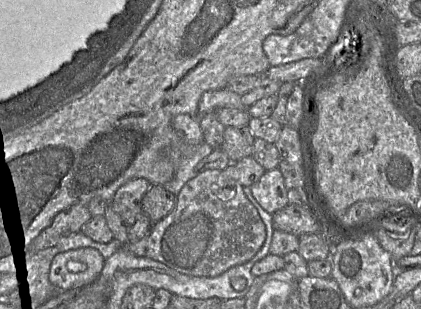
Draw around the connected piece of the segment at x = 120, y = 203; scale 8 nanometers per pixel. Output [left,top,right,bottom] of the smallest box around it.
[110,179,151,227]

